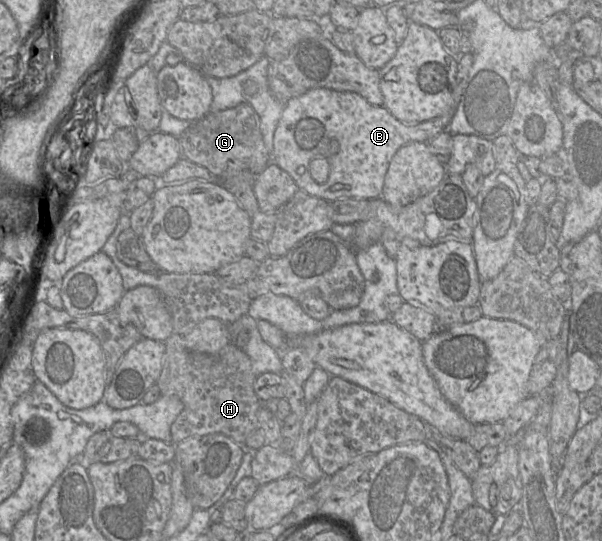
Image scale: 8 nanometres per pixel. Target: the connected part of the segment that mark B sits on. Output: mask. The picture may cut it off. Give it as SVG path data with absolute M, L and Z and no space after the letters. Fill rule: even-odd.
M472 53L460 55L457 64L457 99L453 107L441 116L417 124L405 124L396 119L383 105L374 106L355 92L335 91L327 88L314 88L291 98L285 105L282 117L274 133L273 162L286 171L296 182L300 190L311 196L334 202L343 198L373 200L382 197L385 177L390 162L396 152L406 144L413 142L428 143L443 132L454 115L466 79L473 63ZM337 140L339 150L331 153L331 142ZM315 159L325 159L329 165L329 180L325 184L317 183L311 176L310 163Z

